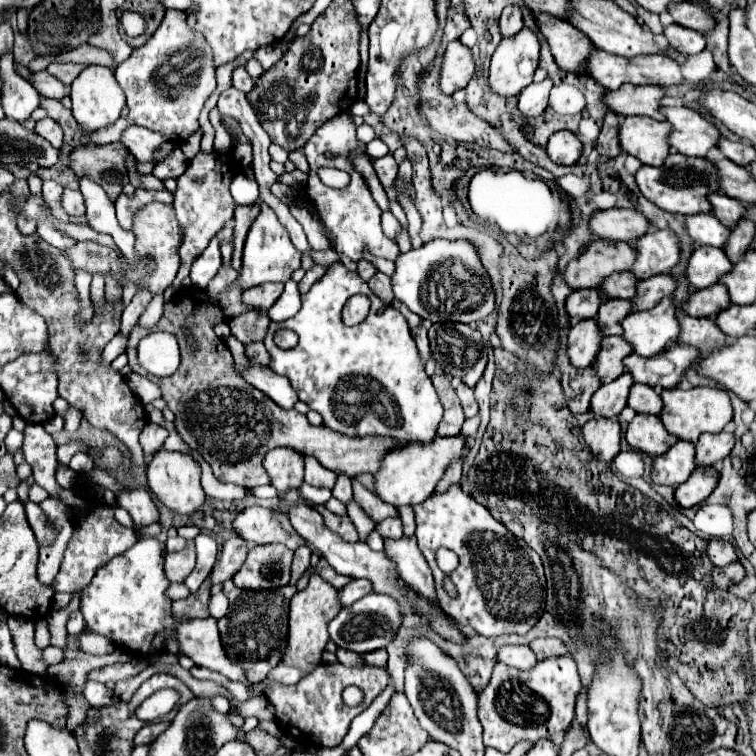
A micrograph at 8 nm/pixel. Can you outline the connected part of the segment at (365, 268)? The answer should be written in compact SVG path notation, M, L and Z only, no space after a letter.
M362 259L362 261L358 261L358 263L356 263L356 271L358 271L358 275L360 275L364 281L370 281L370 279L372 279L372 275L376 273L376 267L374 267L370 261Z

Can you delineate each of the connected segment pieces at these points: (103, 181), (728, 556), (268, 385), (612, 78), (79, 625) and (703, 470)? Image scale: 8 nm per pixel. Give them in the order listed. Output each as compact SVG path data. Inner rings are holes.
M122 141L104 147L82 145L70 155L70 169L74 169L78 177L88 175L94 179L104 187L108 197L116 201L122 187L128 183L128 169L124 165L126 157L128 149Z
M716 539L708 543L708 557L716 567L724 567L738 561L734 545L730 541L716 541Z
M252 363L252 367L246 373L242 373L242 377L250 385L260 389L264 395L268 395L282 409L292 409L294 403L298 401L298 393L292 389L290 381L282 375L276 375L272 369L264 365Z
M596 51L592 53L588 65L586 65L586 73L590 77L594 77L598 83L602 83L606 89L614 91L620 89L624 83L634 83L634 85L660 85L660 87L670 87L670 85L682 85L684 77L680 71L680 65L664 55L656 55L656 57L634 57L634 59L626 59L626 57L618 57L618 55L610 55L606 51Z
M80 611L70 613L70 621L68 621L68 633L70 633L70 635L76 635L76 633L80 633L82 629L84 629L84 617L82 617L82 613L80 613Z
M696 467L692 477L676 487L676 501L680 507L694 507L702 503L718 485L720 473L716 467Z

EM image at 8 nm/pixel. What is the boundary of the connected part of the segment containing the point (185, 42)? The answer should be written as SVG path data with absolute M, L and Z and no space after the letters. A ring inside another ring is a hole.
M168 9L150 41L134 49L132 55L116 69L116 79L128 97L126 119L116 120L118 137L121 138L122 132L130 125L140 125L160 131L176 143L186 141L186 137L190 137L190 133L198 127L198 115L206 99L216 89L214 71L212 49L202 33L188 27L184 11ZM184 79L190 79L190 87L186 91L178 91L174 85L182 85Z

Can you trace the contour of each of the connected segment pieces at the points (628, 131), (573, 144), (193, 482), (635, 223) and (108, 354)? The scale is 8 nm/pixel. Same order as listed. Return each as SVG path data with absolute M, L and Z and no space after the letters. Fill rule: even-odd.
M626 117L620 127L620 145L626 153L638 157L644 165L660 167L670 153L668 137L672 133L672 125L668 121L656 121L652 117Z
M558 131L548 141L548 155L558 165L574 165L582 155L582 143L572 131Z
M166 449L154 453L152 461L148 463L148 485L168 509L182 515L194 513L206 499L204 489L200 485L200 465L188 453L166 451Z
M606 209L594 213L590 219L590 231L594 237L610 241L634 243L648 231L648 219L636 209Z
M118 333L108 345L106 345L106 349L104 349L104 355L102 355L102 361L108 365L108 363L112 363L122 351L126 351L126 341L128 341L128 335L124 335L124 333Z

